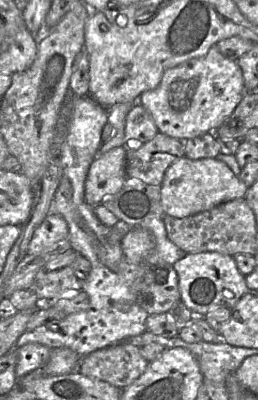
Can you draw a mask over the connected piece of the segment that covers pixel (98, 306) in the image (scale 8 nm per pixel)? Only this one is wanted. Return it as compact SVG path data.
M75 94L70 98L70 105L71 121L68 134L59 151L63 174L56 189L52 211L62 216L68 224L68 246L87 258L91 264L89 276L83 280L82 285L90 303L86 310L67 315L58 323L40 326L32 331L26 330L18 338L16 347L28 343L38 343L51 349L67 347L85 357L96 350L126 342L147 330L146 319L149 314L135 301L138 279L150 266L173 265L187 253L167 237L164 218L153 218L144 221L140 226L154 235L154 249L138 265L126 261L121 241L132 227L120 220L112 227L102 224L95 215L93 206L85 200L86 176L90 164L98 155L102 130L108 121L108 109L99 105L91 96L78 97Z

